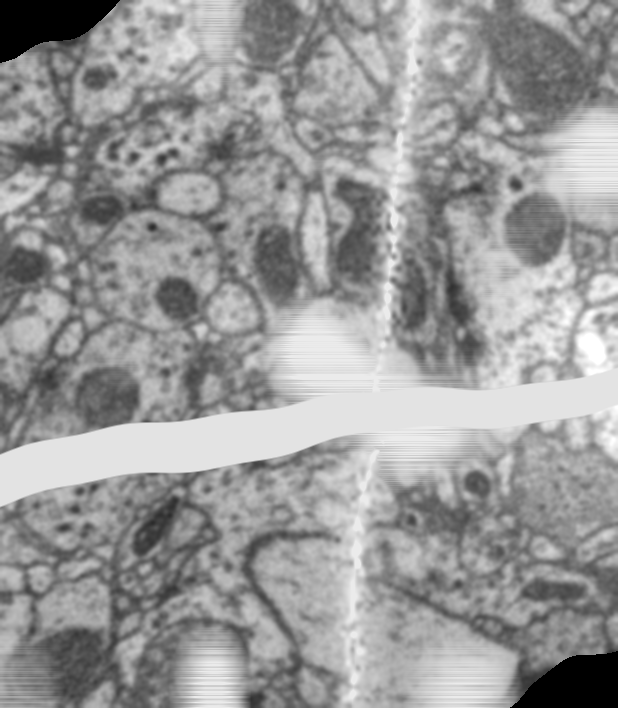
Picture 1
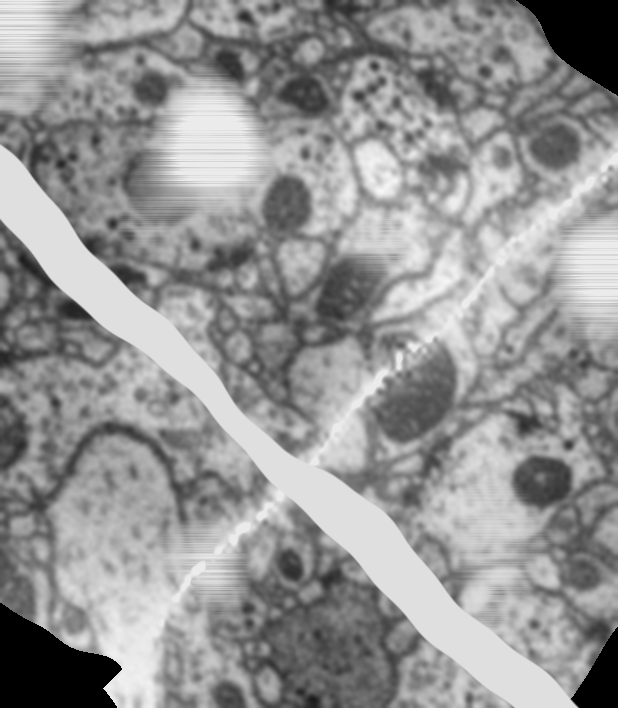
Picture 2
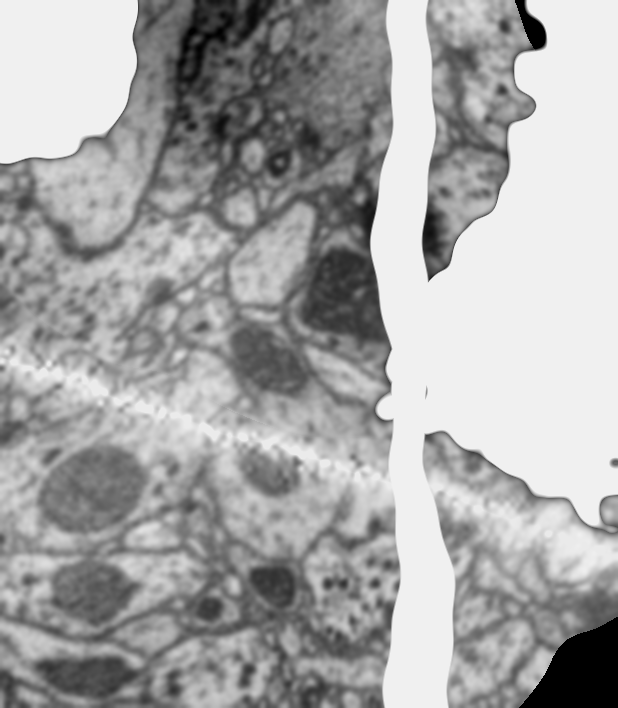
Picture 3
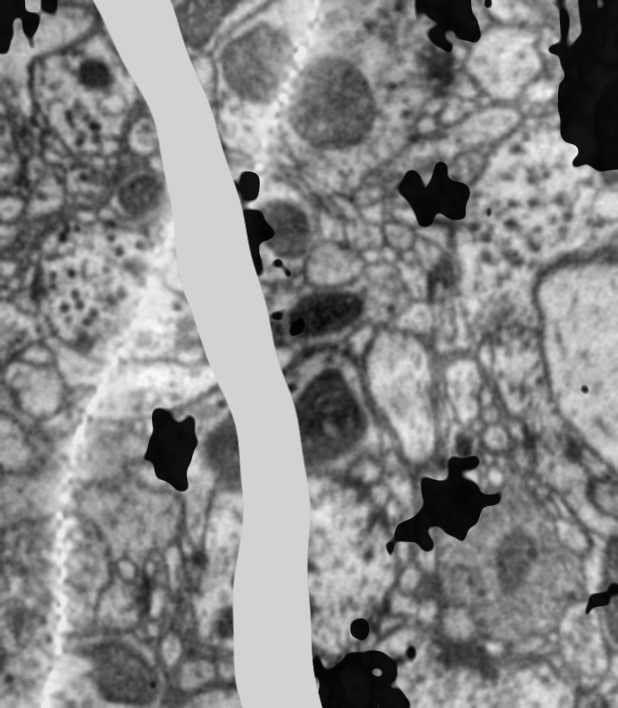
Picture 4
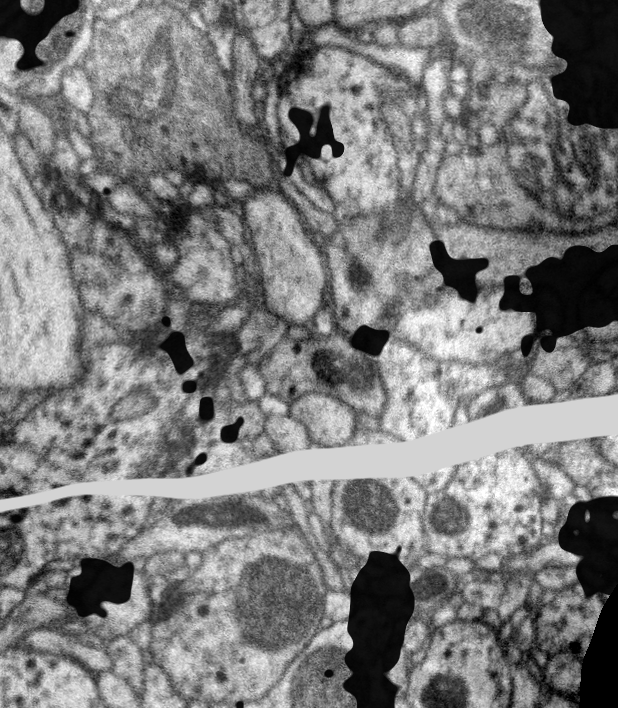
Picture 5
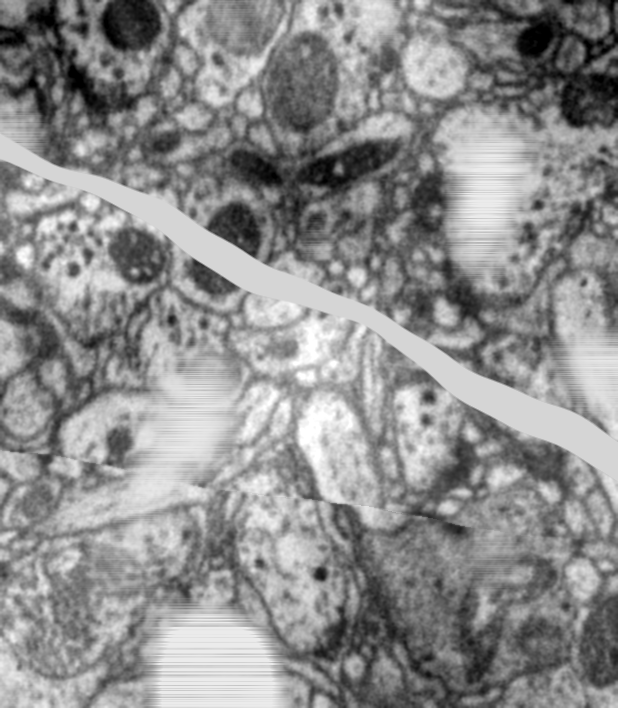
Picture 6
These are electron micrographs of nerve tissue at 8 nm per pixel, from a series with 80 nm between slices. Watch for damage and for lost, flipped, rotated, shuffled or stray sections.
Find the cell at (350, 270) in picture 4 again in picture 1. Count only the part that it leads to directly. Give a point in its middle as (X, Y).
(232, 310)

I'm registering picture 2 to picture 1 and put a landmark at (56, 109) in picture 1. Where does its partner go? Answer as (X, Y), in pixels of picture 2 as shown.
(380, 2)

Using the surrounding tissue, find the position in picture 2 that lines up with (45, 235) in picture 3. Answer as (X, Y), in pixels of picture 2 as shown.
(67, 469)

